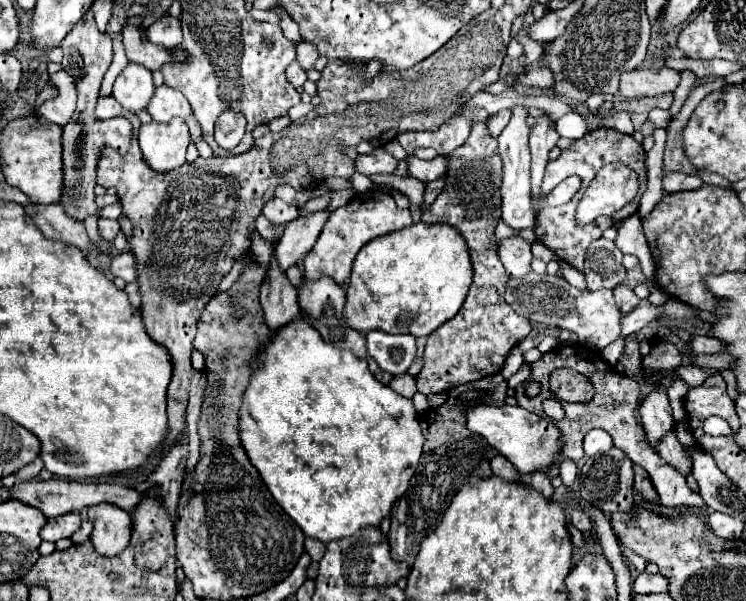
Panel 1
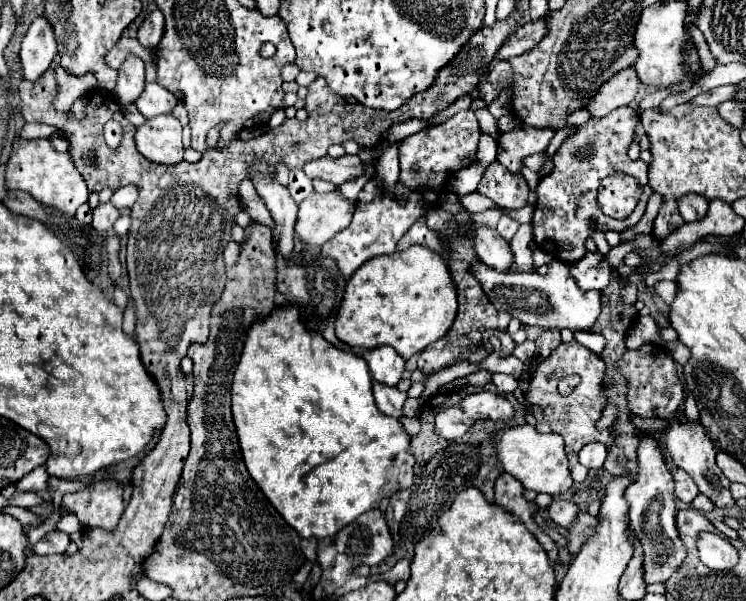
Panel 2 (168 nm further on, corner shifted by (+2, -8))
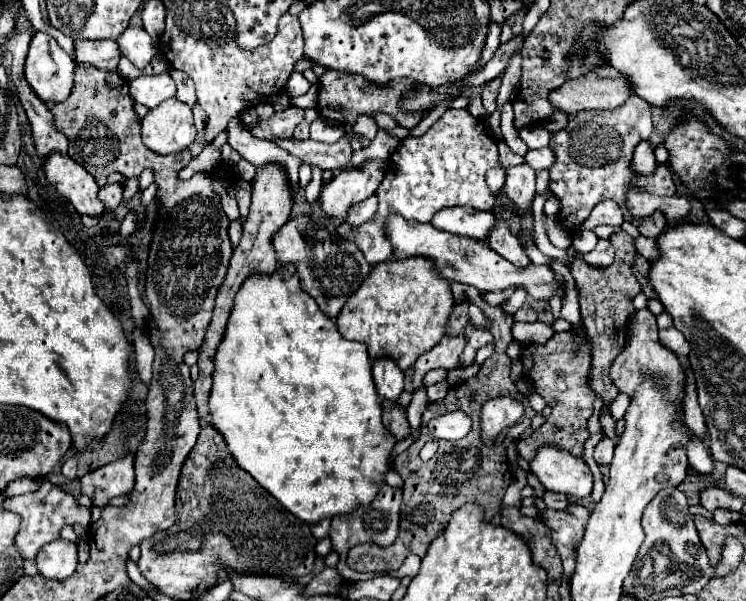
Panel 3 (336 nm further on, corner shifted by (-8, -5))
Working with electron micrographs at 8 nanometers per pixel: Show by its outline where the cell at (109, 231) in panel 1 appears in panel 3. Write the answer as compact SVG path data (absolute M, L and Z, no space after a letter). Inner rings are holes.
M107 183L107 185L103 185L101 191L99 191L99 199L101 199L101 203L105 205L107 211L115 211L115 209L119 207L121 199L123 199L121 193L123 193L121 183Z

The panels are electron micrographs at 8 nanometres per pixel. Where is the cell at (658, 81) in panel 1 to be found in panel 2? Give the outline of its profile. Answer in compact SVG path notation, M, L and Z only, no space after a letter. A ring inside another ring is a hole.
M625 68L617 72L609 82L605 82L605 86L601 86L597 94L593 94L593 98L587 102L585 108L593 118L601 118L619 106L633 104L637 88L639 88L639 78L635 70Z

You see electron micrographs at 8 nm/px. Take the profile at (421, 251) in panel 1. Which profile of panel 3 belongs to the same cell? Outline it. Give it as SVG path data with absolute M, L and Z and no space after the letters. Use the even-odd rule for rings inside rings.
M389 259L387 263L377 263L343 305L337 315L337 329L345 339L365 343L371 359L393 357L405 371L419 355L433 349L443 339L453 305L451 285L439 275L433 259Z

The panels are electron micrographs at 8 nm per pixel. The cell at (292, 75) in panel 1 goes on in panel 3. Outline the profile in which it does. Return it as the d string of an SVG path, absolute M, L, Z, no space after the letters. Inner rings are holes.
M293 73L291 79L289 79L289 83L287 83L287 87L285 87L285 91L287 91L291 97L299 97L299 95L307 93L309 87L311 87L311 83L309 83L301 73Z

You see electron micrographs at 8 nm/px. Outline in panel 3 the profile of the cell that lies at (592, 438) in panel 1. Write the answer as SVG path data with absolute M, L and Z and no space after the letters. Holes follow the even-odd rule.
M603 437L603 439L597 443L595 451L593 451L595 461L597 461L599 465L609 465L611 459L613 459L613 449L615 449L613 441L611 441L609 437Z

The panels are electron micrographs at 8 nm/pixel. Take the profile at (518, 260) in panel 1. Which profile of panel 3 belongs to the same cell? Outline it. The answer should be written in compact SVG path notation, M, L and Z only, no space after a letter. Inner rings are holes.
M463 205L439 211L439 215L435 215L435 221L431 223L439 227L439 231L471 237L477 241L487 241L495 227L495 215L491 211L479 211Z

